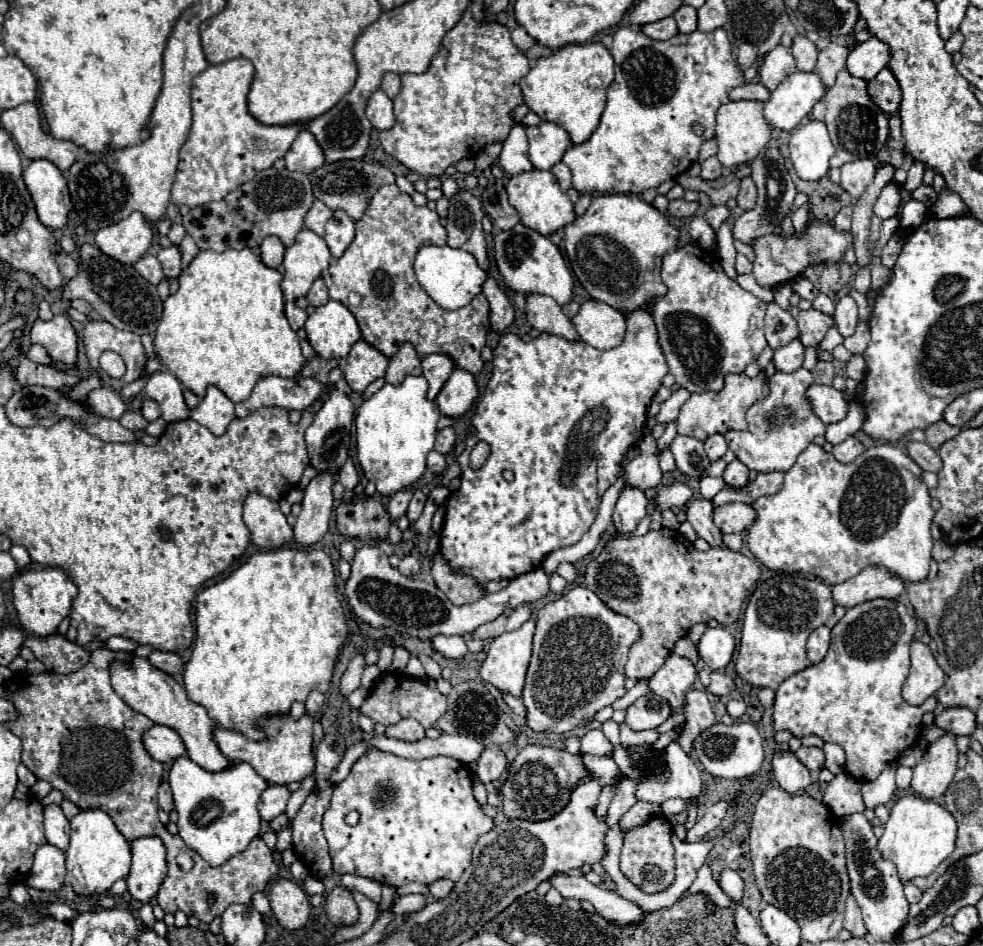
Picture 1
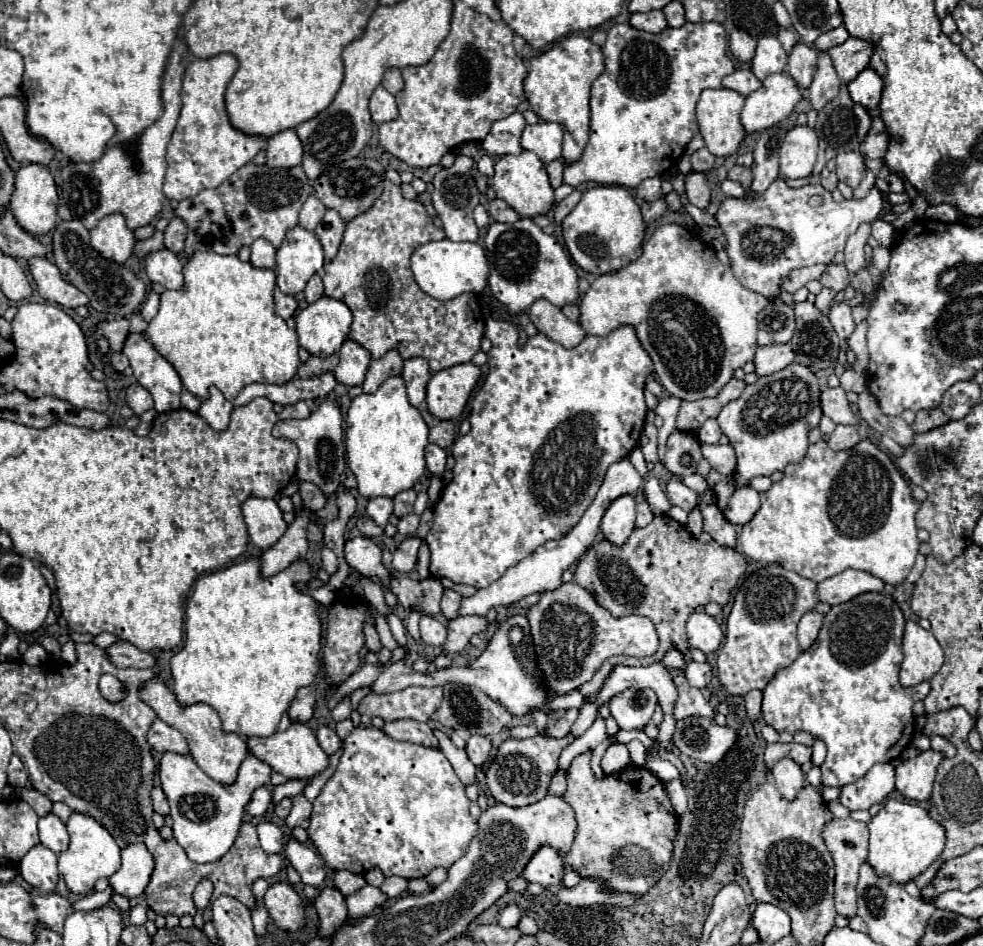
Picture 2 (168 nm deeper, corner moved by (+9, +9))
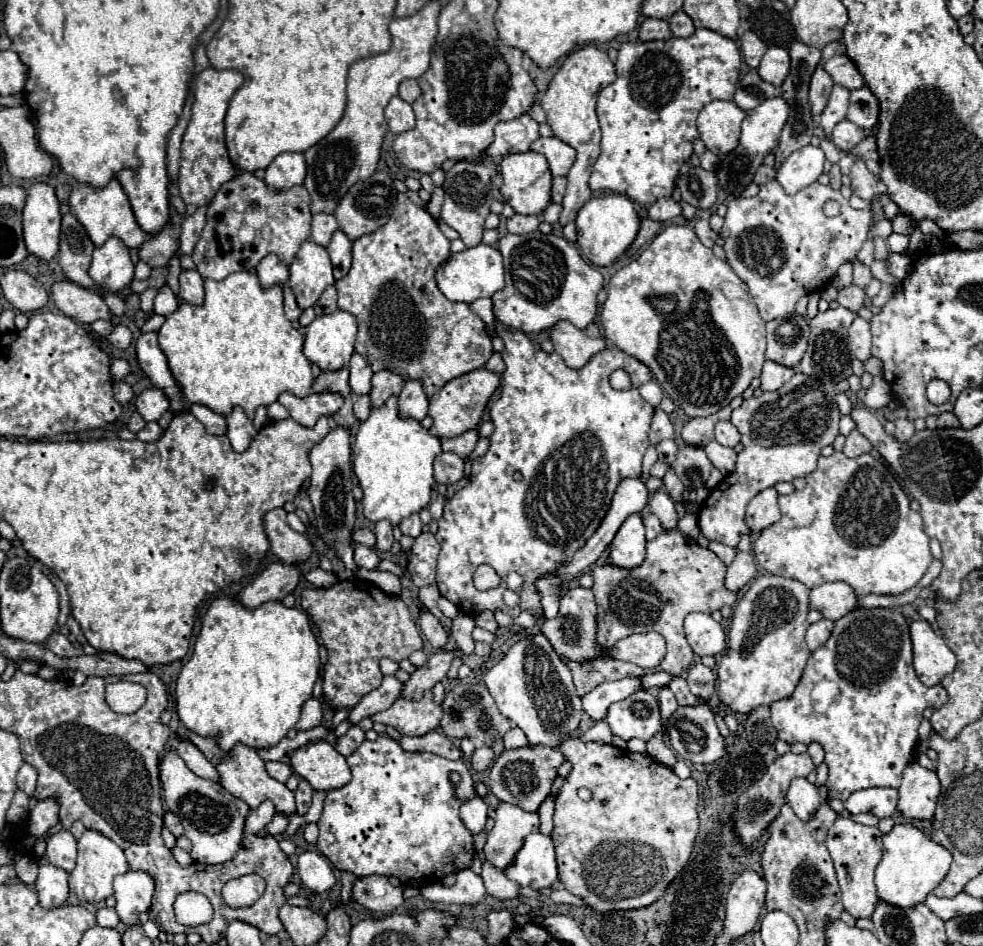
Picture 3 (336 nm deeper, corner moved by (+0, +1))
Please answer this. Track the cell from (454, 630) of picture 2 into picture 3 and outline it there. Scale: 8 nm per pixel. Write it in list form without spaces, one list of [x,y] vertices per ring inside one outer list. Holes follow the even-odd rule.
[[[451,649],[451,651],[439,651],[439,653],[431,655],[429,661],[421,669],[417,669],[411,675],[411,679],[405,683],[403,697],[419,699],[425,689],[433,689],[433,685],[437,681],[443,681],[447,677],[449,665],[455,657],[465,659],[465,653],[459,653],[459,649]]]

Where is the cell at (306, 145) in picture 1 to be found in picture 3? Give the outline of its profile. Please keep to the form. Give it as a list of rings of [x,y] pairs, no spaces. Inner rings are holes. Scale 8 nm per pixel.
[[[281,153],[277,155],[265,175],[265,183],[271,189],[289,189],[293,185],[301,185],[305,179],[305,157],[303,153]]]

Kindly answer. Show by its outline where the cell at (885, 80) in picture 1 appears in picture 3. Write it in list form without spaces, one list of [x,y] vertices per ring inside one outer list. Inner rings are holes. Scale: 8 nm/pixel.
[[[861,87],[851,91],[849,97],[849,113],[847,119],[869,131],[879,119],[879,99],[871,93],[871,89]]]

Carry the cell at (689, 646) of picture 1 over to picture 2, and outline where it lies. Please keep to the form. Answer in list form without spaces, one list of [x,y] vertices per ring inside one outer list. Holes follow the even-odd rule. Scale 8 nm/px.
[[[670,649],[670,653],[664,655],[662,665],[670,671],[676,671],[676,669],[682,669],[682,665],[686,665],[686,661],[684,661],[684,655],[680,655],[676,649]]]

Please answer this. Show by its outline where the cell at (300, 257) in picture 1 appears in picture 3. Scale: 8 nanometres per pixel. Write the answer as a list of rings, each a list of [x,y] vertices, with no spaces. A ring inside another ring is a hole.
[[[303,241],[289,267],[289,287],[297,297],[297,305],[301,309],[315,305],[325,287],[333,283],[333,265],[327,249],[313,241]]]

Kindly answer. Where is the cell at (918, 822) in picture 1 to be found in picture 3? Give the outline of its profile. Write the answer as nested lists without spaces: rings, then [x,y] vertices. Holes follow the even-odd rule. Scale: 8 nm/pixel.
[[[913,823],[893,825],[893,829],[883,835],[883,859],[875,869],[877,893],[883,901],[909,909],[925,901],[925,897],[945,879],[949,865],[951,853],[943,845],[935,843],[923,829]]]

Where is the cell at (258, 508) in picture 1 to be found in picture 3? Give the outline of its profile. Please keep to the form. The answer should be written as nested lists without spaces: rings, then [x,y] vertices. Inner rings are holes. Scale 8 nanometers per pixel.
[[[282,507],[267,511],[263,515],[263,529],[271,543],[271,553],[275,553],[277,559],[285,563],[301,563],[313,553],[313,547],[305,535],[293,531],[287,525],[286,515]]]

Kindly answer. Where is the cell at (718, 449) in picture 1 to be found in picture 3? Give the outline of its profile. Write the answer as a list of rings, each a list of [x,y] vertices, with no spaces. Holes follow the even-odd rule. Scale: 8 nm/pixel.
[[[719,421],[715,425],[715,441],[725,447],[735,447],[739,443],[739,431],[729,421]]]

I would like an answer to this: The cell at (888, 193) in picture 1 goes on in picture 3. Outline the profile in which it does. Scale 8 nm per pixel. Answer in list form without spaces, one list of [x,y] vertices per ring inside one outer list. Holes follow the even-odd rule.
[[[777,181],[765,183],[751,199],[733,199],[727,205],[723,239],[727,263],[747,283],[753,301],[765,321],[787,317],[799,297],[821,291],[835,277],[841,263],[853,261],[867,241],[875,213],[857,211],[847,199],[829,185],[811,183],[795,195],[787,195]],[[835,199],[841,203],[837,217],[823,215],[823,203]]]

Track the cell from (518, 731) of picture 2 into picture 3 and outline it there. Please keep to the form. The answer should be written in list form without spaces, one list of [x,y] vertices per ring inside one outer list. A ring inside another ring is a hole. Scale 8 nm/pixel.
[[[513,727],[513,729],[503,737],[503,741],[505,741],[505,747],[507,747],[507,749],[517,749],[517,747],[527,747],[527,745],[529,745],[525,733],[523,733],[519,727]]]

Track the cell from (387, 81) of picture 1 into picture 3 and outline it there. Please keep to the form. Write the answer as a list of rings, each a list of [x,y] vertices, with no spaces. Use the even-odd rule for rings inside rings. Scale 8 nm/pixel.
[[[405,79],[401,85],[399,85],[399,97],[407,103],[413,103],[417,97],[421,95],[421,89],[417,85],[415,79]]]

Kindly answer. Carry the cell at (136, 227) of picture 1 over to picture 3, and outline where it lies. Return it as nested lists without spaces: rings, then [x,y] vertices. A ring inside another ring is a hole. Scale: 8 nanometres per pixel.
[[[109,237],[101,247],[93,251],[93,263],[89,275],[95,283],[103,285],[107,291],[121,291],[133,281],[135,265],[129,255],[129,247],[119,241],[119,237]]]

